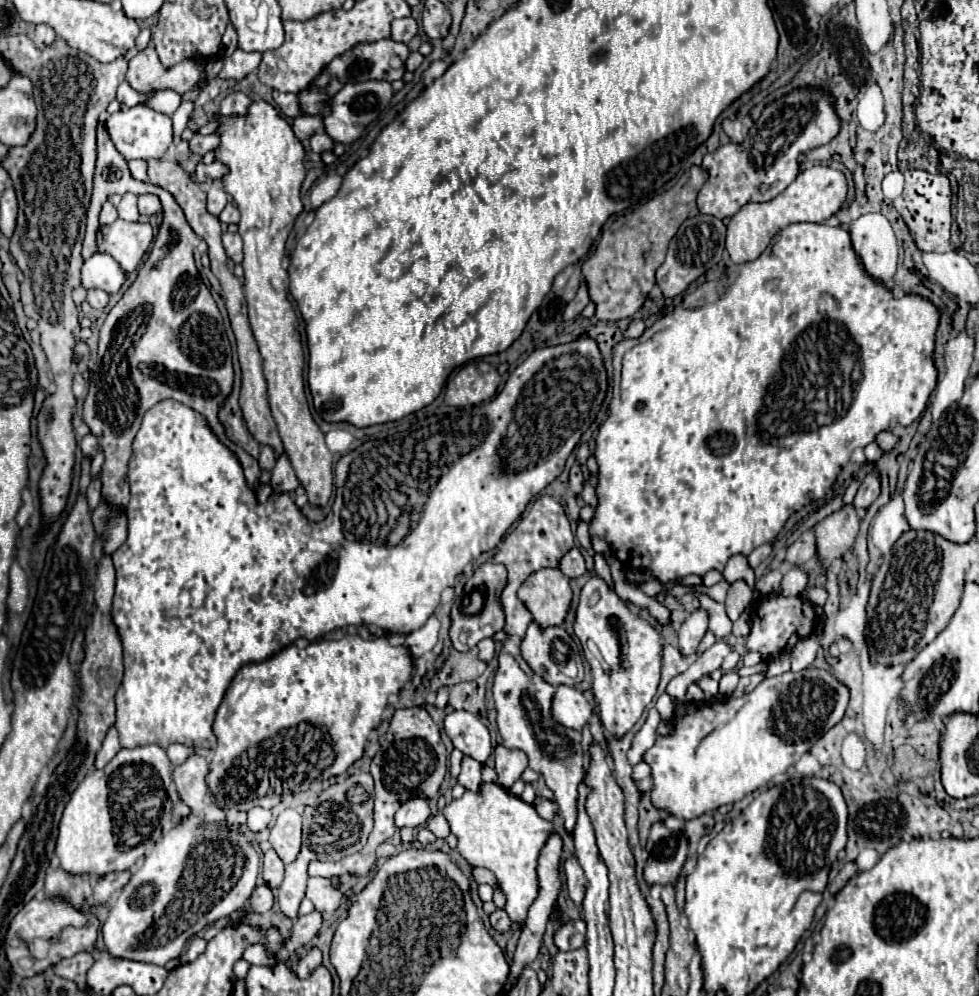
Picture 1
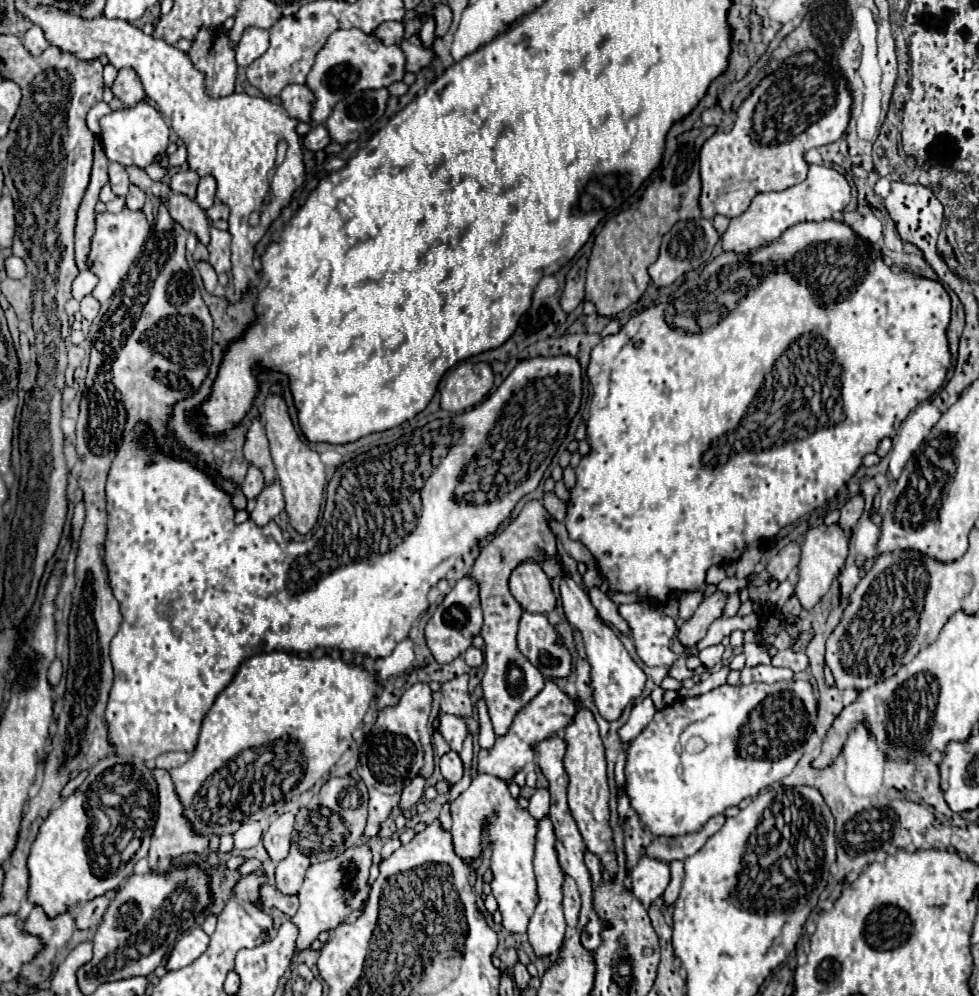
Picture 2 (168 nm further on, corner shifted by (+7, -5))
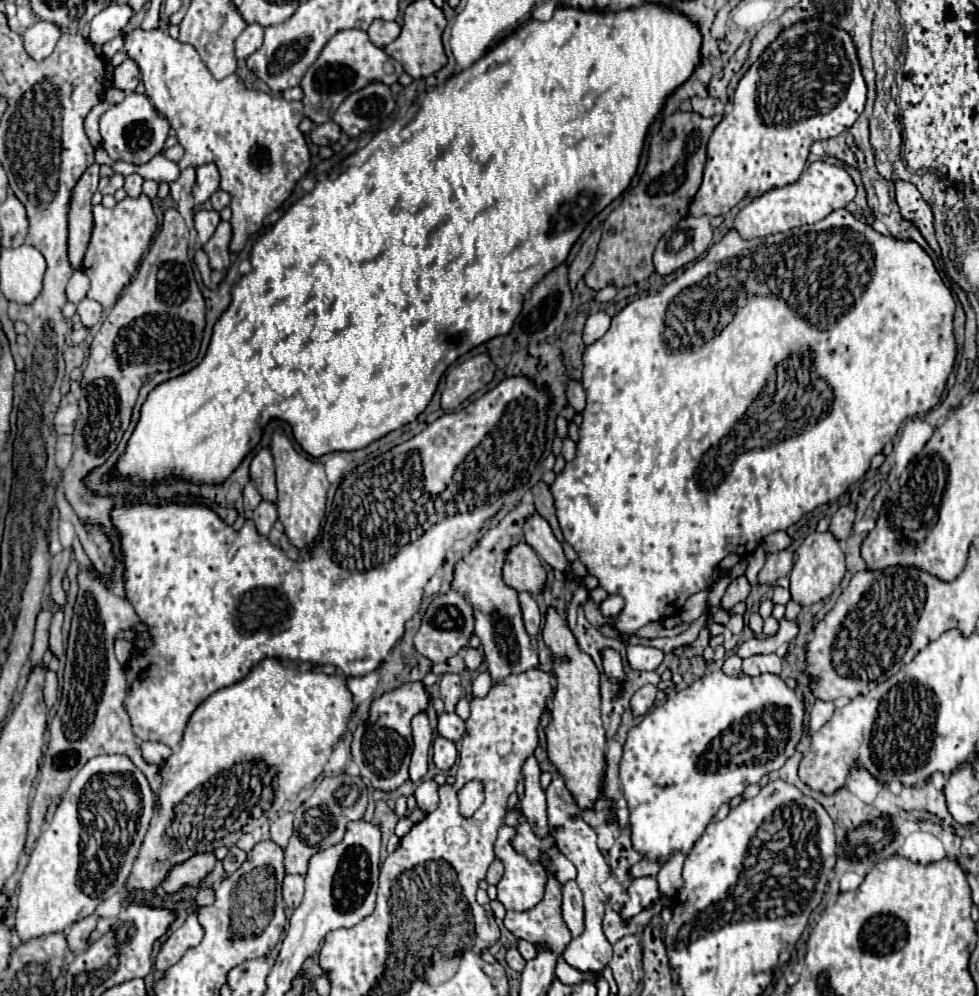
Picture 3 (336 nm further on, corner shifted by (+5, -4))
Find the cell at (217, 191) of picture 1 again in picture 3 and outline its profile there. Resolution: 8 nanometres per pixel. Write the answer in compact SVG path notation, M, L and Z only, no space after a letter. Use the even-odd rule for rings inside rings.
M206 163L196 167L196 183L192 187L192 195L196 203L204 203L210 199L210 195L220 189L220 173L214 163Z

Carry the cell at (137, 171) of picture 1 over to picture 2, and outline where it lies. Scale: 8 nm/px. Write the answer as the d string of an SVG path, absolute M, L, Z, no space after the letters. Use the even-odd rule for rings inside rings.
M112 162L108 170L110 170L110 186L112 186L114 194L116 194L116 196L126 196L126 194L128 194L128 186L130 186L126 168L124 168L122 164Z

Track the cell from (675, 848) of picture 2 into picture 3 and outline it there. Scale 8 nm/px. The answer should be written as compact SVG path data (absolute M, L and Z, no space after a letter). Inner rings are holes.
M642 859L640 863L636 863L636 865L630 867L630 877L632 877L632 879L638 879L638 877L654 875L654 873L660 869L660 865L662 865L662 863L654 863L654 861Z

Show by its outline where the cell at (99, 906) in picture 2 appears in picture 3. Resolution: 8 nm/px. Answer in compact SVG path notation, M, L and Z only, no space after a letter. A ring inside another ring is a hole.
M90 915L78 923L74 923L68 931L66 931L66 941L68 941L68 949L72 953L80 953L84 949L88 949L88 939L90 939L90 933L94 931L96 927L96 917Z

